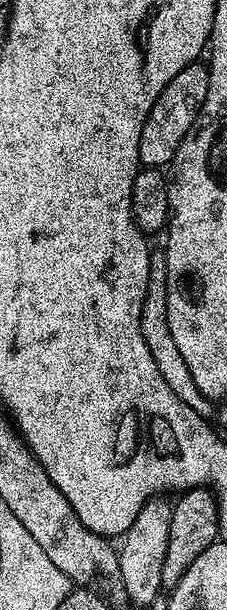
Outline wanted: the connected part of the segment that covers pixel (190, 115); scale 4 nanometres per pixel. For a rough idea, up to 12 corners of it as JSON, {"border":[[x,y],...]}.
{"border":[[208,64],[178,70],[138,142],[141,165],[171,165],[198,118]]}

